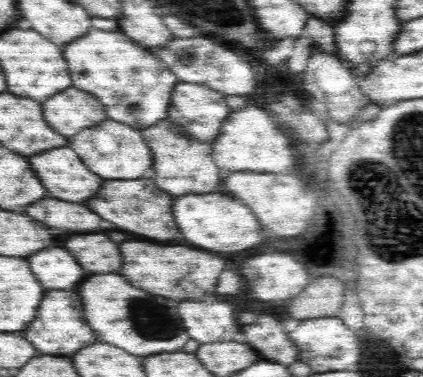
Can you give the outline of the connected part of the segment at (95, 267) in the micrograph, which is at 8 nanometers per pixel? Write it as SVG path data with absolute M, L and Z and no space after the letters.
M75 235L65 247L87 273L111 273L121 267L119 247L105 235Z

